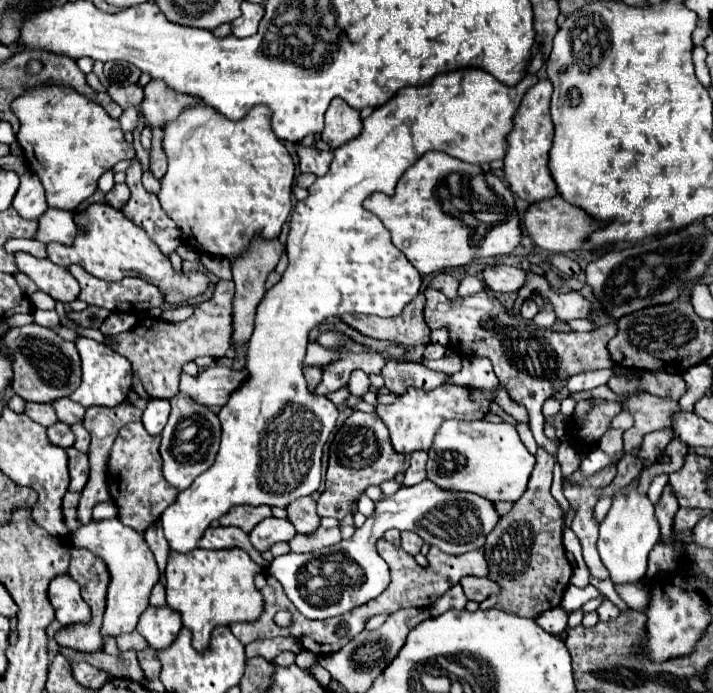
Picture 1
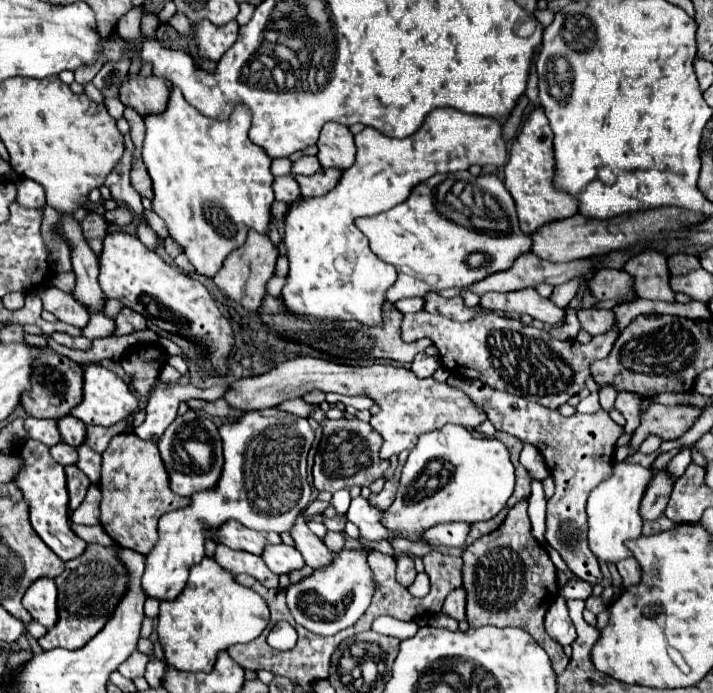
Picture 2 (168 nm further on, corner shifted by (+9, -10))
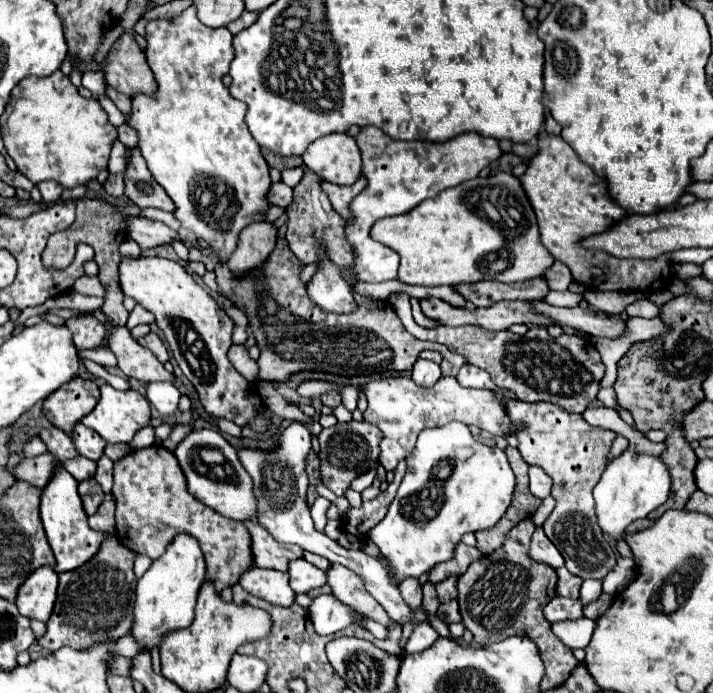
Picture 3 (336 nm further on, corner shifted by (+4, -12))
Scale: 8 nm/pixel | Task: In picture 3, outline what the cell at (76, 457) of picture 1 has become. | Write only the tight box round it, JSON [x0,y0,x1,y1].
[78,478,104,516]

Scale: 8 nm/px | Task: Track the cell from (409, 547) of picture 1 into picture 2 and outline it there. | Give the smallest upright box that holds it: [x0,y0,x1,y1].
[397,554,417,586]

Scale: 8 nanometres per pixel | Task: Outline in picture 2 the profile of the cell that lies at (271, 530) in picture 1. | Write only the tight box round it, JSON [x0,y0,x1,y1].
[259,544,305,574]

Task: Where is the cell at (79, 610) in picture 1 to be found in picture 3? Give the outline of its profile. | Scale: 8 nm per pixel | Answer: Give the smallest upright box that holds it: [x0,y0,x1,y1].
[16,566,58,622]

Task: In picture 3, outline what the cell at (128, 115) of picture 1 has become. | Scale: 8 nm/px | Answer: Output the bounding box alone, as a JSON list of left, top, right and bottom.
[82,72,106,96]

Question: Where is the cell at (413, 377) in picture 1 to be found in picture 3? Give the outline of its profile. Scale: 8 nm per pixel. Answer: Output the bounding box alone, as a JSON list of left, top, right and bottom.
[502,398,616,580]

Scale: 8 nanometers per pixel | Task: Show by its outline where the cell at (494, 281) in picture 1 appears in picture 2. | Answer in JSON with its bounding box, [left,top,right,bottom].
[481,288,563,324]

